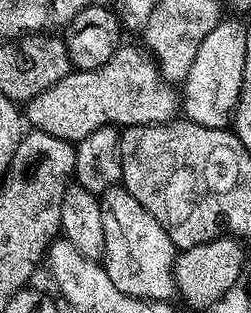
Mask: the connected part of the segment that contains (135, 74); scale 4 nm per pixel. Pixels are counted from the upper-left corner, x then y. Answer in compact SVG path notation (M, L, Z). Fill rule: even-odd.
M122 44L97 70L73 69L58 84L54 84L42 92L33 102L27 103L26 118L35 129L46 132L50 136L58 136L58 140L77 144L90 132L98 132L100 128L114 126L163 126L171 122L181 113L182 98L177 87L166 77L160 63L143 45L128 46Z

